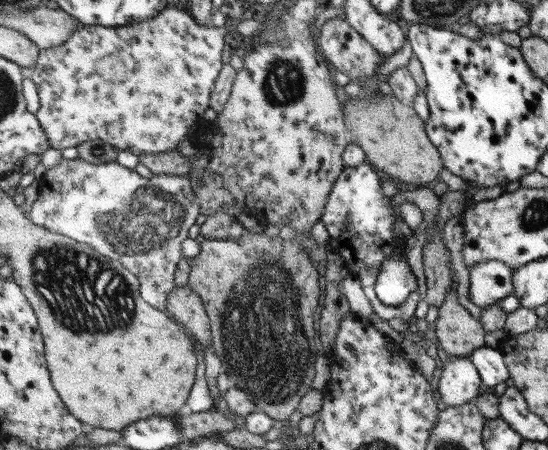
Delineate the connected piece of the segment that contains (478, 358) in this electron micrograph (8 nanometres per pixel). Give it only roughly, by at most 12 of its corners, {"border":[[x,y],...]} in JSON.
{"border":[[486,346],[470,355],[486,386],[511,378],[504,348]]}

